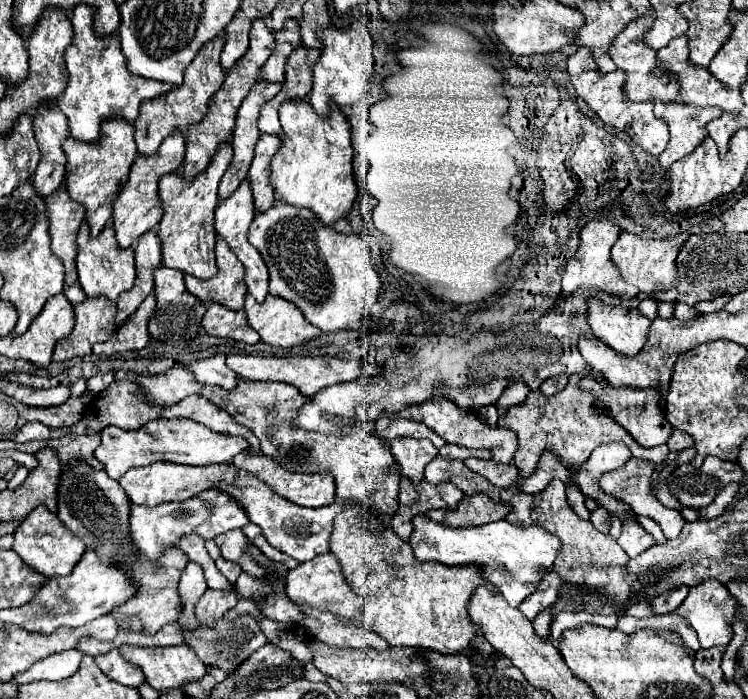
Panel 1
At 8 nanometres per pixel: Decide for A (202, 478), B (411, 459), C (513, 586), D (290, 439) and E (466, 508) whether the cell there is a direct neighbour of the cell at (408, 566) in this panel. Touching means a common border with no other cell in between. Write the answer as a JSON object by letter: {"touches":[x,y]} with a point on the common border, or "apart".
{"A":{"touches":[333,525]},"B":"apart","C":{"touches":[453,566]},"D":{"touches":[361,504]},"E":"apart"}

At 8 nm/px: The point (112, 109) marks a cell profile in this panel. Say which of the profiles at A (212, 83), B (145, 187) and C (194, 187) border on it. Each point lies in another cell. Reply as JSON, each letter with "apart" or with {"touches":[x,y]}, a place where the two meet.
{"A":{"touches":[149,99]},"B":"apart","C":"apart"}

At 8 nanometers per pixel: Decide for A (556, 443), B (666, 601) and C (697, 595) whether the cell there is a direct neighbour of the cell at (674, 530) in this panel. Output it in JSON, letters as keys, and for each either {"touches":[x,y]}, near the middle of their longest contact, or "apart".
{"A":{"touches":[645,460]},"B":"apart","C":"apart"}

